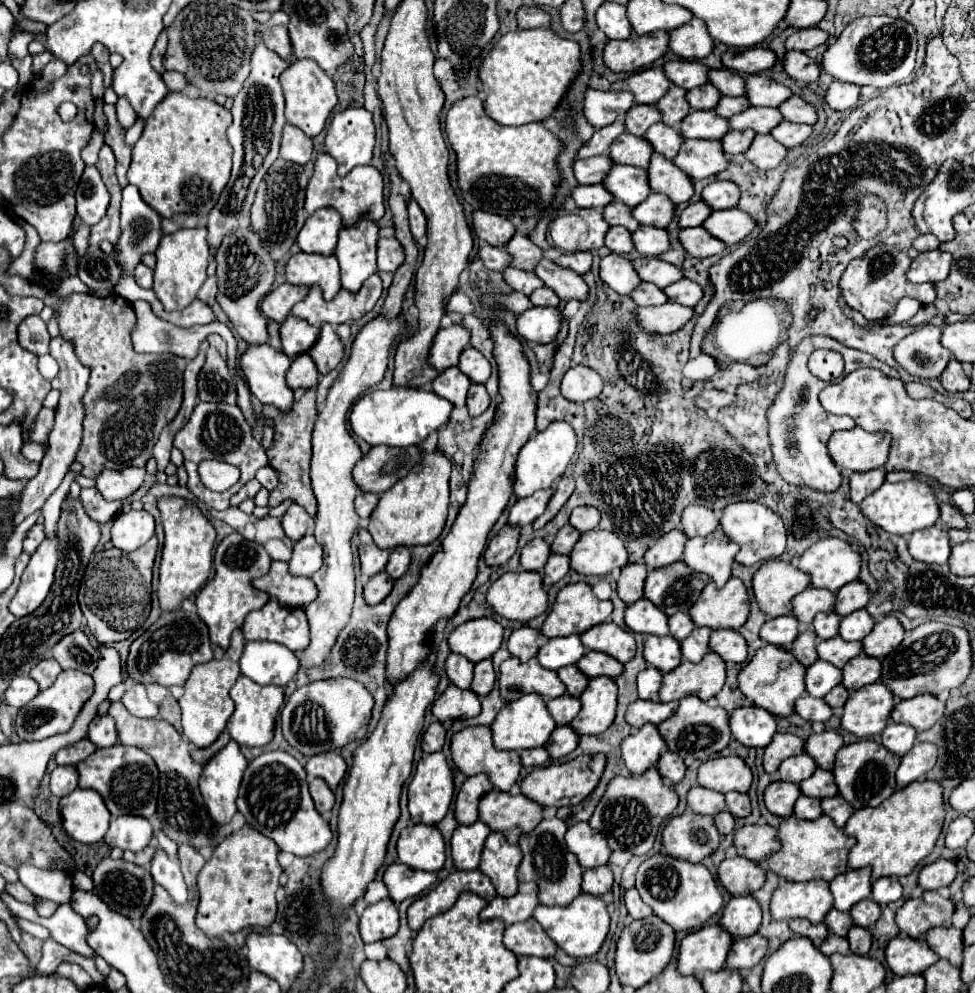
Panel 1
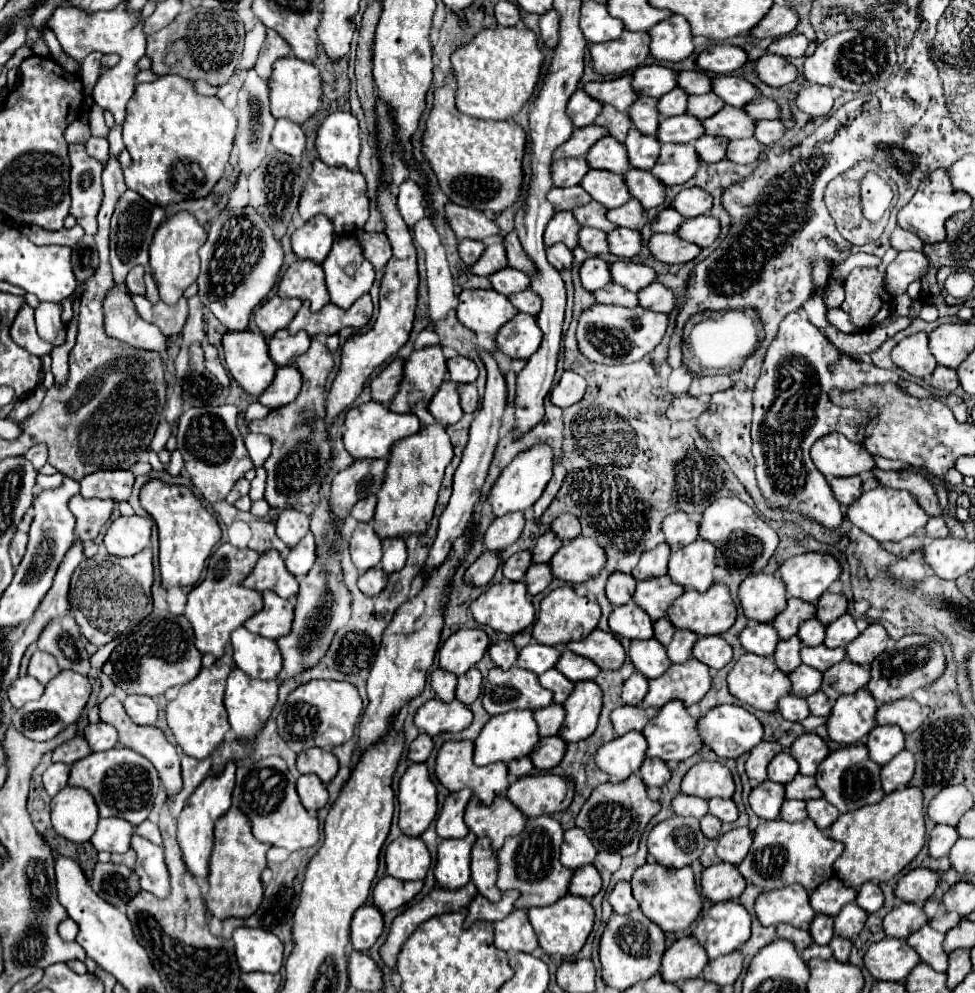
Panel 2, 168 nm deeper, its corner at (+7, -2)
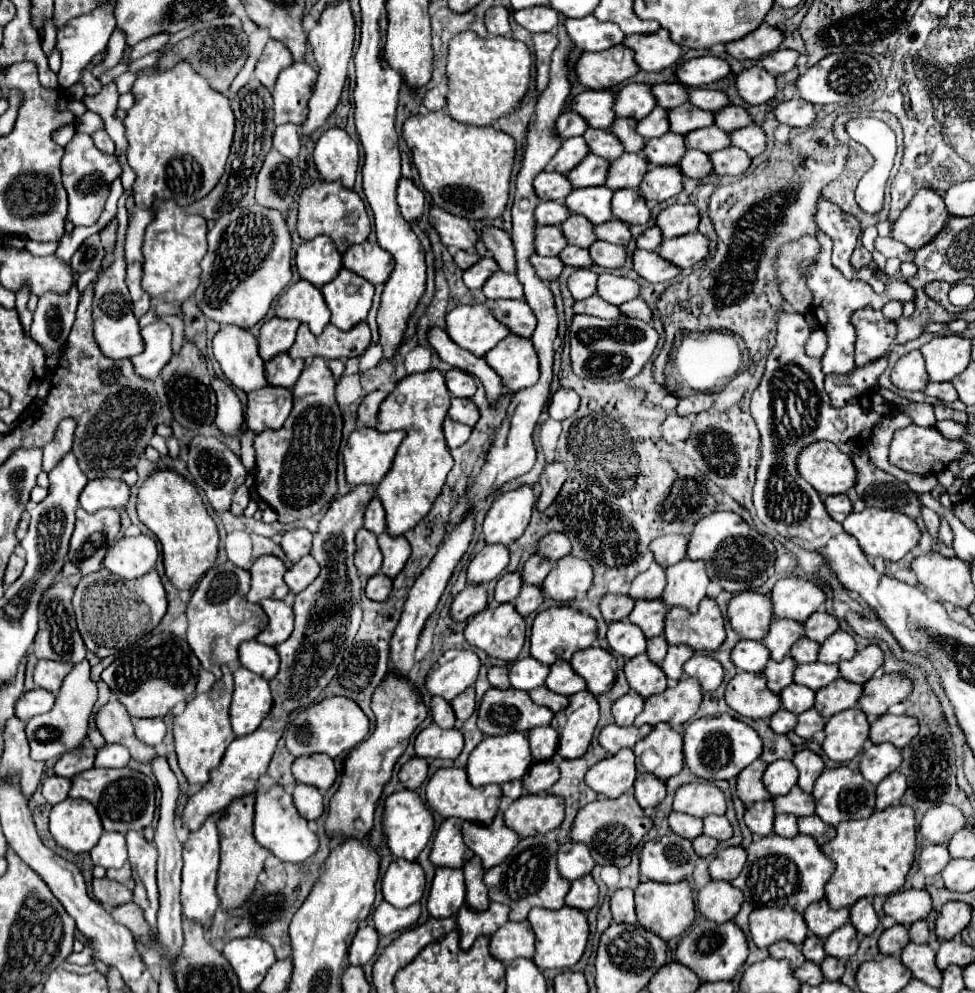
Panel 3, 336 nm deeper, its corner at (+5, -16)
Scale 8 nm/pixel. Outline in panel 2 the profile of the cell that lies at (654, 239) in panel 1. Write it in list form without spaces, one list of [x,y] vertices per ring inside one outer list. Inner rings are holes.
[[[617,228],[609,232],[609,250],[611,254],[619,258],[635,258],[643,250],[643,240],[639,230],[629,230],[629,228]]]

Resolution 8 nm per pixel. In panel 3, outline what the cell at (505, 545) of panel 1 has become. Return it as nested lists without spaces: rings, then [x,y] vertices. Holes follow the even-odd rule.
[[[467,586],[451,602],[449,614],[451,614],[451,618],[455,622],[467,622],[469,618],[473,618],[477,612],[481,612],[485,608],[487,608],[487,592],[485,592],[485,588],[483,586],[479,586],[479,588]]]

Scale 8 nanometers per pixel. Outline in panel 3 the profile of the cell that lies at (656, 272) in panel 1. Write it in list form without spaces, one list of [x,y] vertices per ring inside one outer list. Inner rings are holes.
[[[601,274],[597,280],[597,296],[607,300],[609,304],[623,304],[639,296],[639,284],[631,278],[615,276],[615,274]]]

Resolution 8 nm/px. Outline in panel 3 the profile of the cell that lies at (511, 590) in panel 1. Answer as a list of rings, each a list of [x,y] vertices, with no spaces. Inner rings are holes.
[[[499,604],[495,610],[485,608],[467,622],[465,640],[487,656],[513,662],[525,642],[525,622],[513,604]]]

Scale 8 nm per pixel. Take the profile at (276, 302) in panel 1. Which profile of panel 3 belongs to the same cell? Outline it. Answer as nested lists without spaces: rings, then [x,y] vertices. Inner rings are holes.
[[[271,318],[261,326],[259,332],[259,354],[263,360],[271,360],[281,352],[287,352],[295,340],[295,332],[299,328],[297,320],[281,320]]]

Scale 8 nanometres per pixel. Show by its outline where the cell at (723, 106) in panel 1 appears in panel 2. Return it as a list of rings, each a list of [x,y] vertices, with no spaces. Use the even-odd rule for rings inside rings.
[[[713,92],[705,94],[705,96],[689,98],[689,114],[699,120],[707,120],[709,116],[715,116],[723,108],[725,108],[725,102],[721,102],[721,98],[717,98],[717,94],[713,94]]]

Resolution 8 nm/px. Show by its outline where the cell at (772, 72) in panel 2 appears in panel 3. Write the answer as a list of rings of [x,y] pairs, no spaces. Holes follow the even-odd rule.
[[[751,66],[751,68],[745,68],[743,72],[739,72],[735,76],[735,88],[737,88],[737,94],[747,104],[765,104],[777,92],[775,76],[771,76],[761,66]]]

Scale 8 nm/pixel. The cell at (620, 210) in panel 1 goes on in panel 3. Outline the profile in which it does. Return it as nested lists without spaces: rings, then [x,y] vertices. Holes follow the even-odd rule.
[[[569,216],[565,222],[559,224],[559,228],[567,238],[567,242],[579,248],[589,248],[595,240],[595,234],[591,232],[591,224],[583,216]]]

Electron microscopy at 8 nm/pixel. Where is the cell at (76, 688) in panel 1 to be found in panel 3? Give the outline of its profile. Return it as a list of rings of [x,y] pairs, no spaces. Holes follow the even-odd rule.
[[[83,660],[65,676],[53,710],[49,710],[47,714],[39,714],[39,716],[35,716],[27,722],[27,738],[29,738],[29,744],[31,744],[31,758],[47,762],[51,758],[57,758],[57,756],[77,748],[87,738],[89,716],[91,716],[91,710],[93,710],[95,702],[97,702],[97,686],[89,678],[89,662]],[[39,728],[47,728],[51,732],[51,738],[49,740],[39,740],[35,736]]]

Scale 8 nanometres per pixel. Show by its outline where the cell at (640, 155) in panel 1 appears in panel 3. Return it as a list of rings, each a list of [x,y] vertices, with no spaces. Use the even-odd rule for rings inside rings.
[[[587,154],[571,172],[567,172],[567,180],[575,188],[587,188],[587,186],[601,186],[607,176],[607,160],[599,160],[599,156]]]

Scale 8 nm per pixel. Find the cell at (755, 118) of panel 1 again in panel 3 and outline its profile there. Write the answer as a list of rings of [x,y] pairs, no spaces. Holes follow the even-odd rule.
[[[707,126],[707,128],[699,128],[699,130],[693,130],[693,132],[687,132],[683,138],[685,138],[685,146],[687,148],[697,148],[697,150],[707,152],[707,154],[729,146],[727,132],[717,130],[715,126]]]

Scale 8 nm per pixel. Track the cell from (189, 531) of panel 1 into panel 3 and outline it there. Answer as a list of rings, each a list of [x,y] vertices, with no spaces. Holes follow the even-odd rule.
[[[155,470],[139,488],[137,514],[139,520],[159,538],[165,572],[173,586],[179,590],[191,590],[193,584],[197,584],[197,580],[213,566],[219,544],[217,526],[207,514],[197,488],[175,470]]]

